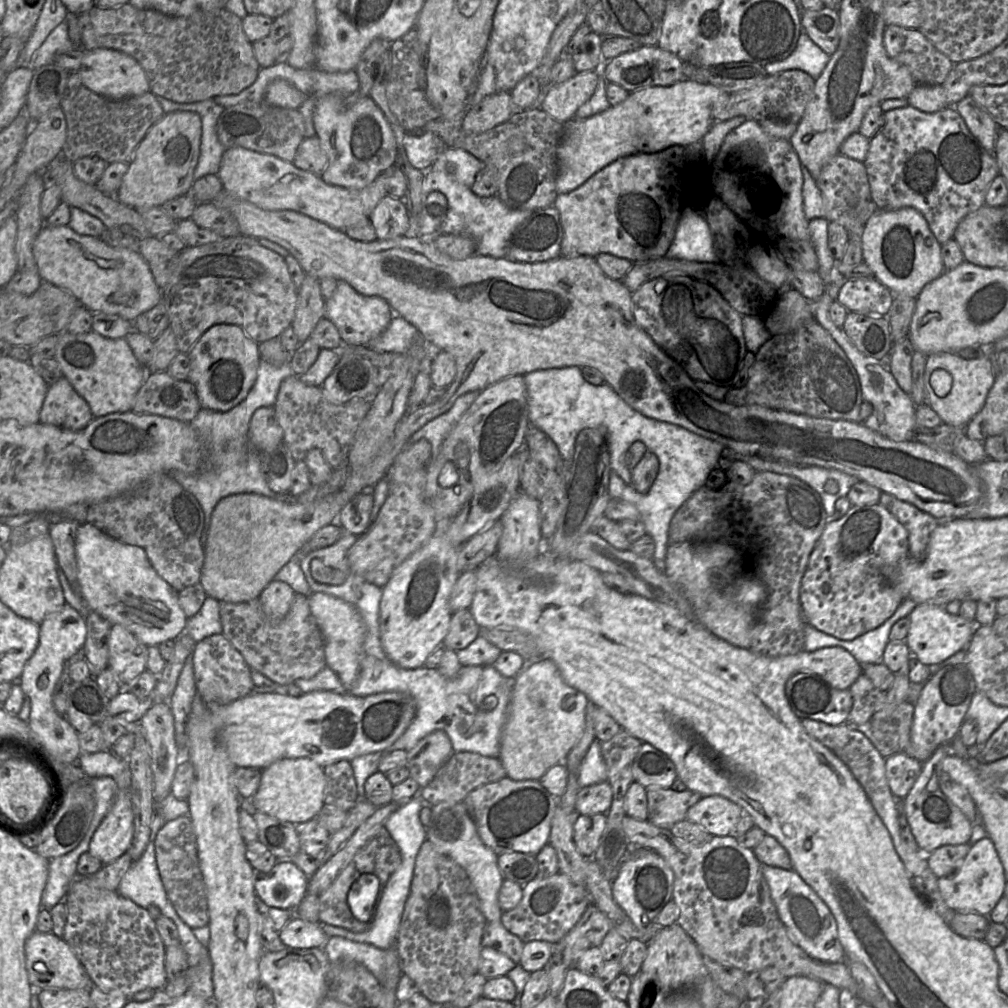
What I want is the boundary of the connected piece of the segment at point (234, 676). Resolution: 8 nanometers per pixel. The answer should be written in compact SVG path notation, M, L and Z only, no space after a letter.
M222 633L196 643L193 650L193 667L197 693L205 702L227 704L254 692L250 667Z

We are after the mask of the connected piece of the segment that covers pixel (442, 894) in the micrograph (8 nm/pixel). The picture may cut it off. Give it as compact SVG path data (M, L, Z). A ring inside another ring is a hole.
M426 839L416 857L410 893L395 943L402 973L415 981L419 989L418 993L431 1003L446 1003L455 999L465 983L478 973L480 945L487 923L466 870L438 851L435 845Z

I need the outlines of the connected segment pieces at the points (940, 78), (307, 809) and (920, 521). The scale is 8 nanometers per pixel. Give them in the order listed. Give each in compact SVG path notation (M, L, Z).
M888 25L883 44L887 55L906 66L917 85L942 85L955 65L919 29Z
M285 758L262 770L257 792L251 798L255 808L284 822L299 824L317 817L325 802L324 769L309 758Z
M881 492L879 500L906 528L909 536L909 557L923 561L927 555L930 536L939 524L938 519L887 492Z

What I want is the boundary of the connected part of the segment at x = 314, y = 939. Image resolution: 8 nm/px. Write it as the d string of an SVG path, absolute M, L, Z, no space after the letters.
M293 916L278 933L281 942L293 949L323 948L328 940L320 922L310 922L297 916Z

